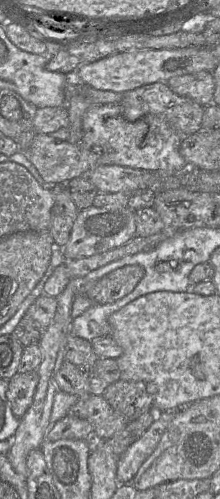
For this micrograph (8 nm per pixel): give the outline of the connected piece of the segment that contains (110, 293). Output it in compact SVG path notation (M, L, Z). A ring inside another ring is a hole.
M139 265L118 268L100 280L85 285L85 295L94 305L113 303L134 290L144 275Z

